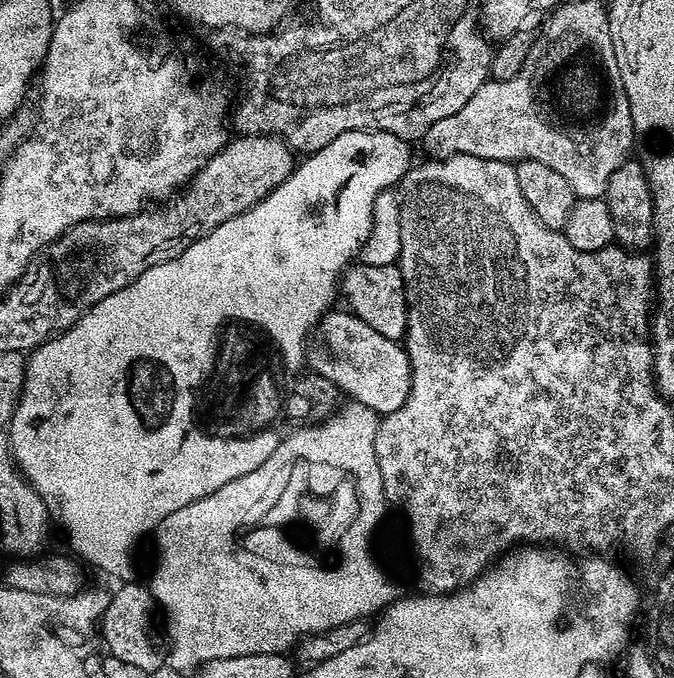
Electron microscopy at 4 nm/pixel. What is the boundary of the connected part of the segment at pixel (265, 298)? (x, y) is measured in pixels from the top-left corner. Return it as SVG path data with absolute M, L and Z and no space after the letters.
M343 132L330 142L330 146L322 146L322 150L305 155L304 160L293 167L292 172L266 197L251 208L226 222L222 222L212 232L207 232L199 240L195 240L178 258L162 262L158 266L150 266L130 286L102 298L74 326L70 326L59 336L52 337L44 344L38 345L27 353L24 365L24 385L20 391L20 401L12 412L12 418L6 425L8 447L13 461L20 470L20 475L31 484L38 495L44 498L51 519L68 531L68 540L72 543L71 551L85 565L93 564L112 576L128 578L132 572L132 551L136 543L147 532L155 533L174 510L182 510L182 506L190 506L190 502L206 498L214 494L214 490L222 490L230 482L250 474L250 470L258 470L270 454L280 445L281 437L272 432L260 432L257 436L244 436L241 440L227 440L224 436L207 436L196 429L197 421L193 415L195 402L194 386L201 381L203 370L208 368L213 348L214 330L217 322L226 318L244 318L246 322L272 328L272 336L284 344L284 352L288 352L288 364L293 370L305 363L304 345L318 321L325 312L333 307L338 300L338 277L357 259L360 247L368 240L372 229L372 207L378 194L395 189L403 180L408 169L413 167L412 152L409 141L398 138L389 132Z

